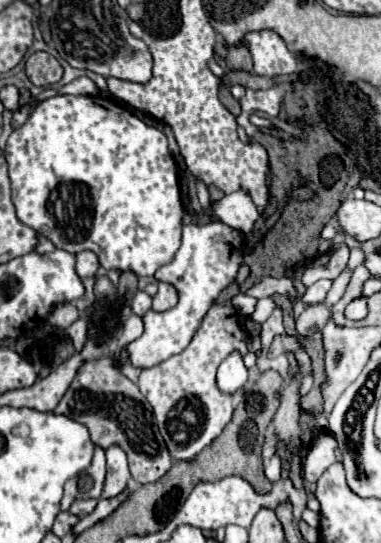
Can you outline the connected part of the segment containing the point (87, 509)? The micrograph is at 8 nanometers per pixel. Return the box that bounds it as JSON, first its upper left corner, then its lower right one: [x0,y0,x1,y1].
[70,500,98,518]

